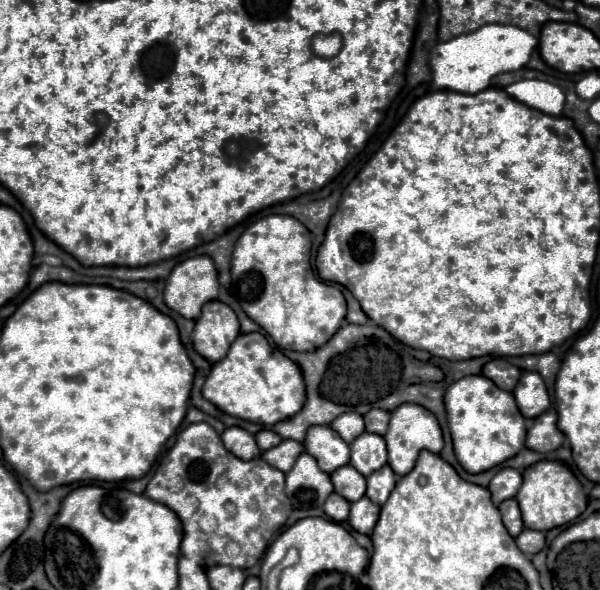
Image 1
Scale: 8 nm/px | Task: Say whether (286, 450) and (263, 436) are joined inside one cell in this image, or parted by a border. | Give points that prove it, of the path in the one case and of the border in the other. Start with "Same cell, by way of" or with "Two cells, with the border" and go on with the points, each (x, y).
Two cells, with the border (261, 453), (267, 452), (268, 450), (270, 450), (270, 448), (275, 448), (283, 440)

